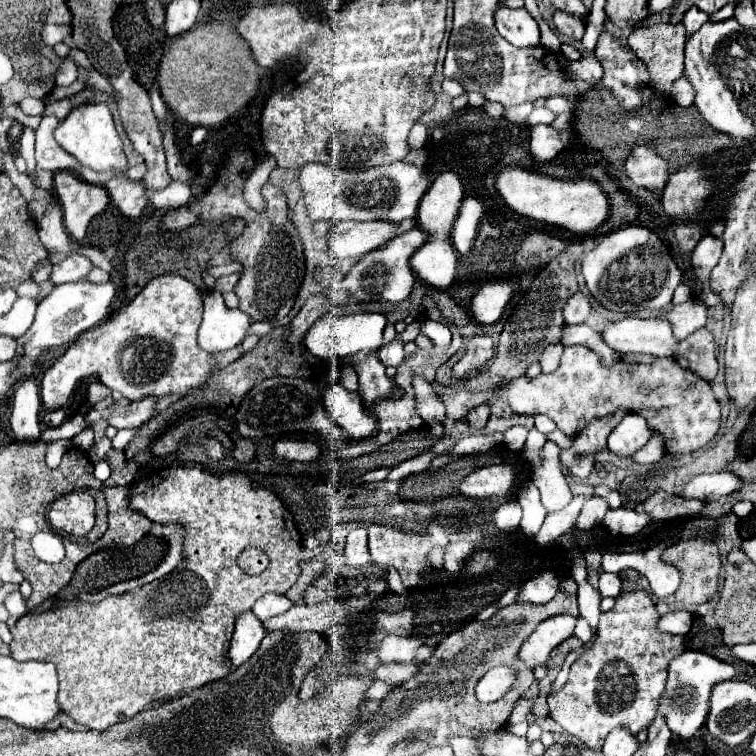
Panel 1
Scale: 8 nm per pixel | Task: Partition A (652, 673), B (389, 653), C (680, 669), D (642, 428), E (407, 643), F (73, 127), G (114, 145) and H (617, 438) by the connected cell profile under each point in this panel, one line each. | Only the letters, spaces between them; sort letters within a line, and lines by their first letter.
A
B E
C
D H
F G

